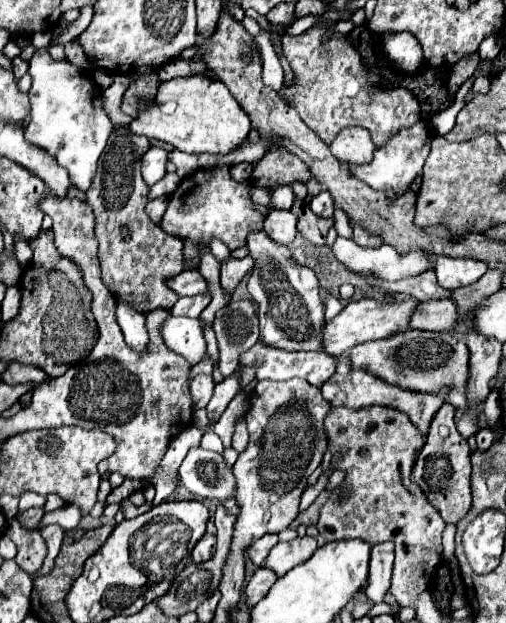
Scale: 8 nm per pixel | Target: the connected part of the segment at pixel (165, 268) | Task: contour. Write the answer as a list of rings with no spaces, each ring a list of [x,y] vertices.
[[[126,128],[116,130],[110,138],[110,146],[98,160],[98,170],[94,174],[92,186],[86,192],[88,204],[96,216],[102,282],[118,300],[128,302],[142,314],[156,308],[170,310],[176,304],[178,294],[174,294],[170,288],[166,290],[166,278],[186,270],[182,240],[166,234],[144,212],[148,202],[146,194],[150,188],[142,180],[140,160],[148,148],[148,138],[130,134]]]

